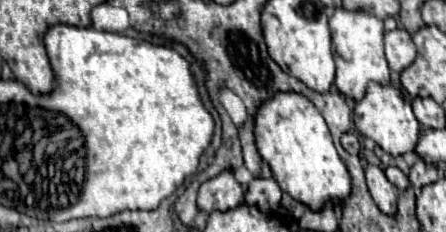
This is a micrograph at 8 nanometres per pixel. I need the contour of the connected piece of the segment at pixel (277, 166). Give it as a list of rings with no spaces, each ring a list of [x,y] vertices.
[[[276,93],[258,109],[254,125],[260,157],[270,165],[282,191],[312,211],[320,211],[328,201],[336,211],[342,209],[342,203],[352,195],[352,179],[338,157],[324,117],[312,101],[298,93]]]

